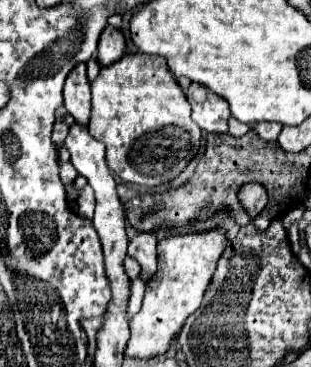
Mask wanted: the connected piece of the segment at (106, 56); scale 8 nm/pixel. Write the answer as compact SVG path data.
M107 25L101 33L99 39L99 51L97 51L97 59L101 65L111 65L115 61L119 61L125 55L125 37L119 29Z

